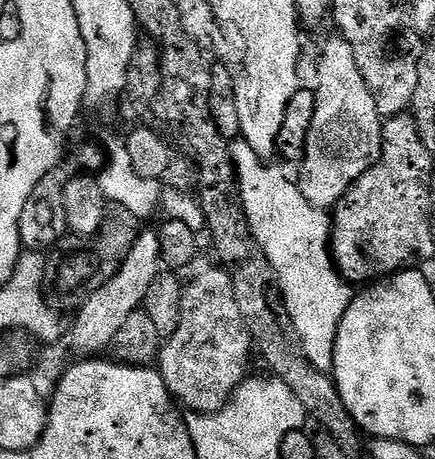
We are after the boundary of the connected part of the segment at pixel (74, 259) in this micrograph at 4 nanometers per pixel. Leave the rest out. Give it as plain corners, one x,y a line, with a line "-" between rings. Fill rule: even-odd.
113,204
104,216
103,225
100,231
94,236
67,236
60,240
59,243
49,252
46,259
44,270
45,299
52,307
59,311
77,310
81,303
89,298
94,292
101,288
102,285
109,282
117,275
118,269
124,264
125,257
130,249
134,247
142,230
142,221
134,217
130,209

